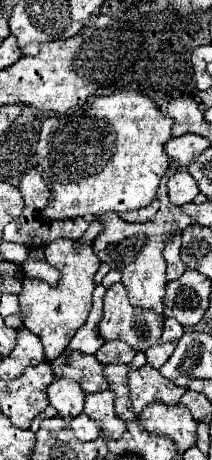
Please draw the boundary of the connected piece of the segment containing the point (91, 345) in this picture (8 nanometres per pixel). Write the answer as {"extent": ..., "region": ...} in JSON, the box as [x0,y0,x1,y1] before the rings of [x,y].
{"extent":[69,285,105,353],"region":[[[97,285],[93,291],[93,307],[89,313],[89,319],[85,323],[85,327],[81,327],[75,337],[69,343],[69,349],[79,349],[83,353],[97,353],[97,349],[105,343],[99,335],[99,321],[103,317],[103,295],[105,295],[105,287]]]}

